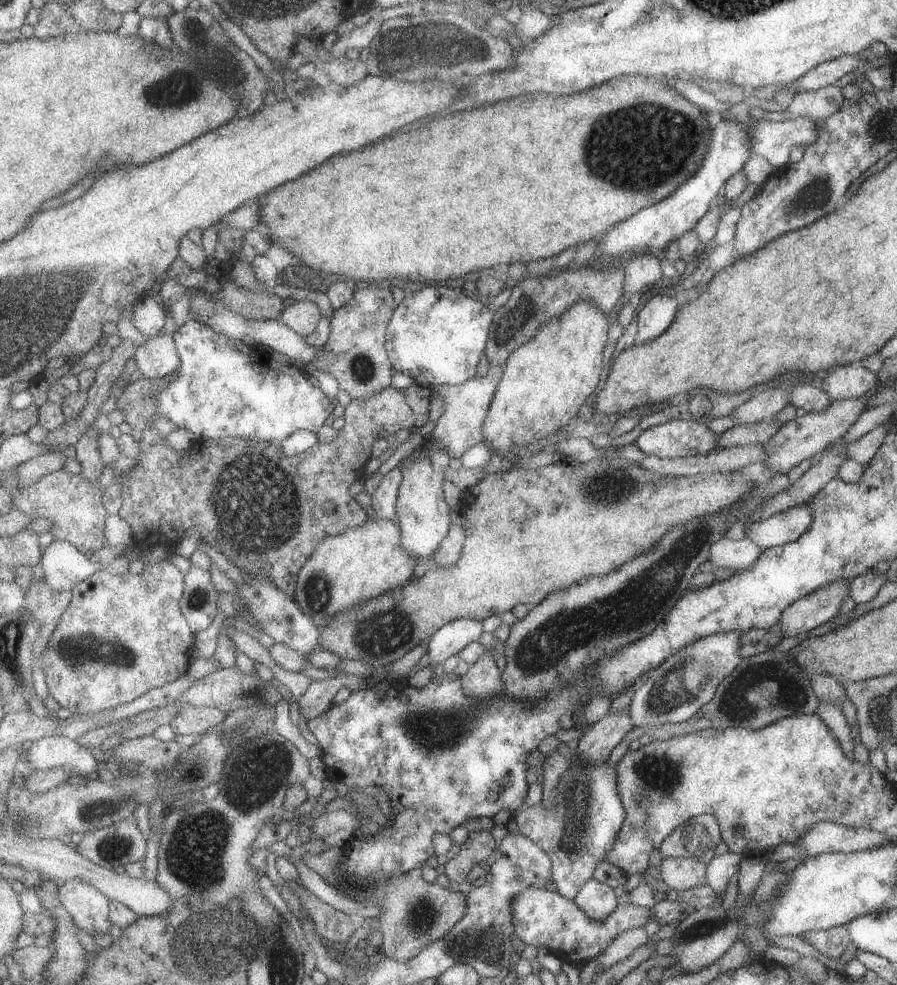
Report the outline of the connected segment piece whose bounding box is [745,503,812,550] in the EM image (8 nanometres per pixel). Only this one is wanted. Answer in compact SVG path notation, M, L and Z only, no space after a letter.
M806 503L750 524L745 528L745 536L756 542L760 550L764 550L800 538L811 524L812 508Z

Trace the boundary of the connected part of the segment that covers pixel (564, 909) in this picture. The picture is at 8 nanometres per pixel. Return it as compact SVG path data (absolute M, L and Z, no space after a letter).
M532 887L526 892L522 892L522 894L516 896L515 903L512 904L512 912L515 912L516 930L520 939L527 944L534 944L537 948L540 948L540 946L547 946L549 950L562 961L578 966L584 962L597 958L608 948L614 938L629 928L644 928L647 923L656 921L663 929L672 929L684 918L688 905L689 904L686 904L686 902L675 903L668 899L661 900L654 904L652 908L642 908L632 903L618 905L618 908L616 908L606 920L600 922L600 920L590 920L590 918L576 906L575 900L562 896L558 891L553 891L552 887L546 889Z

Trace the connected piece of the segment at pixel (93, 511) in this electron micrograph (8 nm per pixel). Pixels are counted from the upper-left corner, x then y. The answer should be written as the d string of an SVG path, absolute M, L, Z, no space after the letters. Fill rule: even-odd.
M64 468L42 478L40 482L28 486L16 499L16 509L24 510L33 518L46 517L53 522L52 532L57 540L70 540L84 554L92 559L92 554L102 550L108 543L107 520L109 517L104 488L88 482L82 475L76 476Z

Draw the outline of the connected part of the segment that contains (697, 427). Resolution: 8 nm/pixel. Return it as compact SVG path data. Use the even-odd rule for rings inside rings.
M692 417L690 420L674 419L665 423L658 423L642 432L635 443L642 452L648 455L660 458L678 458L707 455L709 452L720 449L718 440L720 440L720 435L708 428L707 420Z

